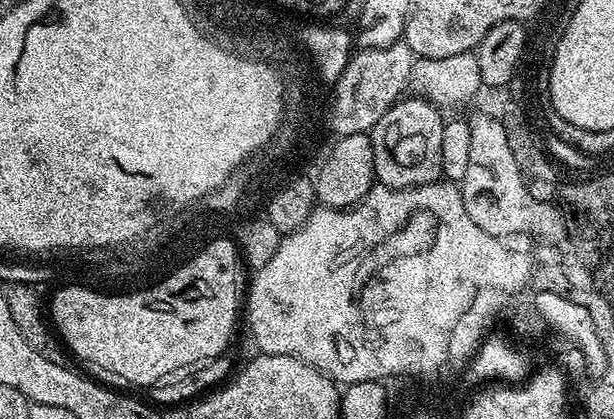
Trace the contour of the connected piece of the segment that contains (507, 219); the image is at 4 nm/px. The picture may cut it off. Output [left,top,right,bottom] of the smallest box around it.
[460,116,568,240]

